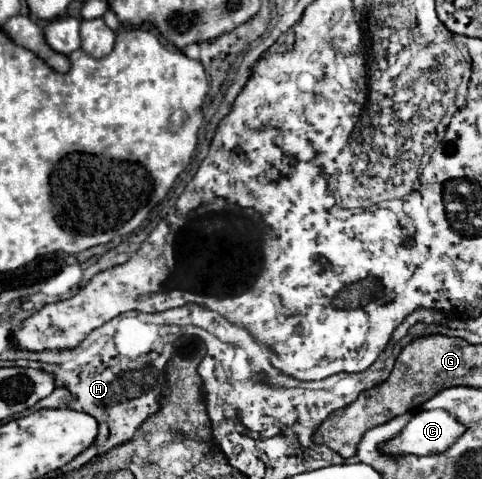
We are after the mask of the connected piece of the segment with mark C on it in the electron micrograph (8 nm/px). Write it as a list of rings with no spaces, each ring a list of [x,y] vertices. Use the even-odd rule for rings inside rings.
[[[422,410],[416,412],[408,426],[390,442],[382,444],[380,448],[386,454],[416,454],[428,456],[438,454],[450,448],[458,436],[466,432],[466,426],[458,422],[446,410]]]

